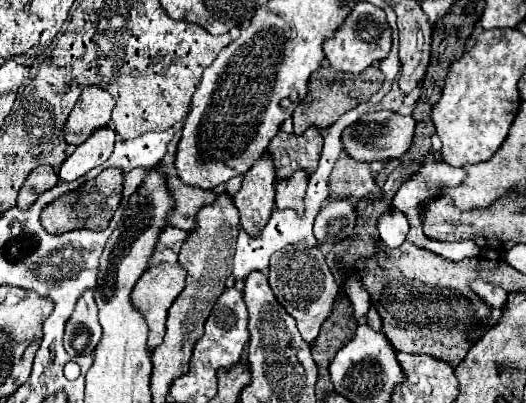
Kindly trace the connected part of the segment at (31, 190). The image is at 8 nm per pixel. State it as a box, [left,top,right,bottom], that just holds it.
[17,166,59,208]

